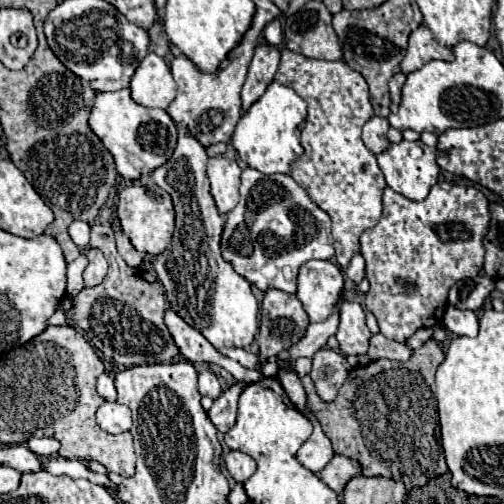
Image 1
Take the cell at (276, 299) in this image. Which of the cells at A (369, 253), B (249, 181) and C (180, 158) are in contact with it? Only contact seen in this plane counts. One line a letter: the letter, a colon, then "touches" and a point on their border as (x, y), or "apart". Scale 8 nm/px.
A: apart
B: touches (280, 290)
C: touches (258, 330)

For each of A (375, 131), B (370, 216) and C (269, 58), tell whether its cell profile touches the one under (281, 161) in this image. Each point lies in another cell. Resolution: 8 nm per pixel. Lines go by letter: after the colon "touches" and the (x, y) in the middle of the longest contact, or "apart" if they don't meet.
A: apart
B: touches (303, 122)
C: touches (257, 98)

